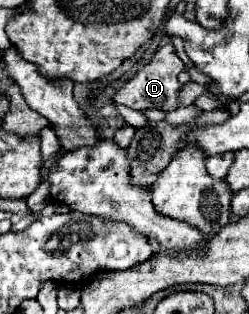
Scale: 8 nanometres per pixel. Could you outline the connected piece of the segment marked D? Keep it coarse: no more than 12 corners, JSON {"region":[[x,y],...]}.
{"region":[[168,43],[115,94],[136,111],[178,109],[182,59]]}

